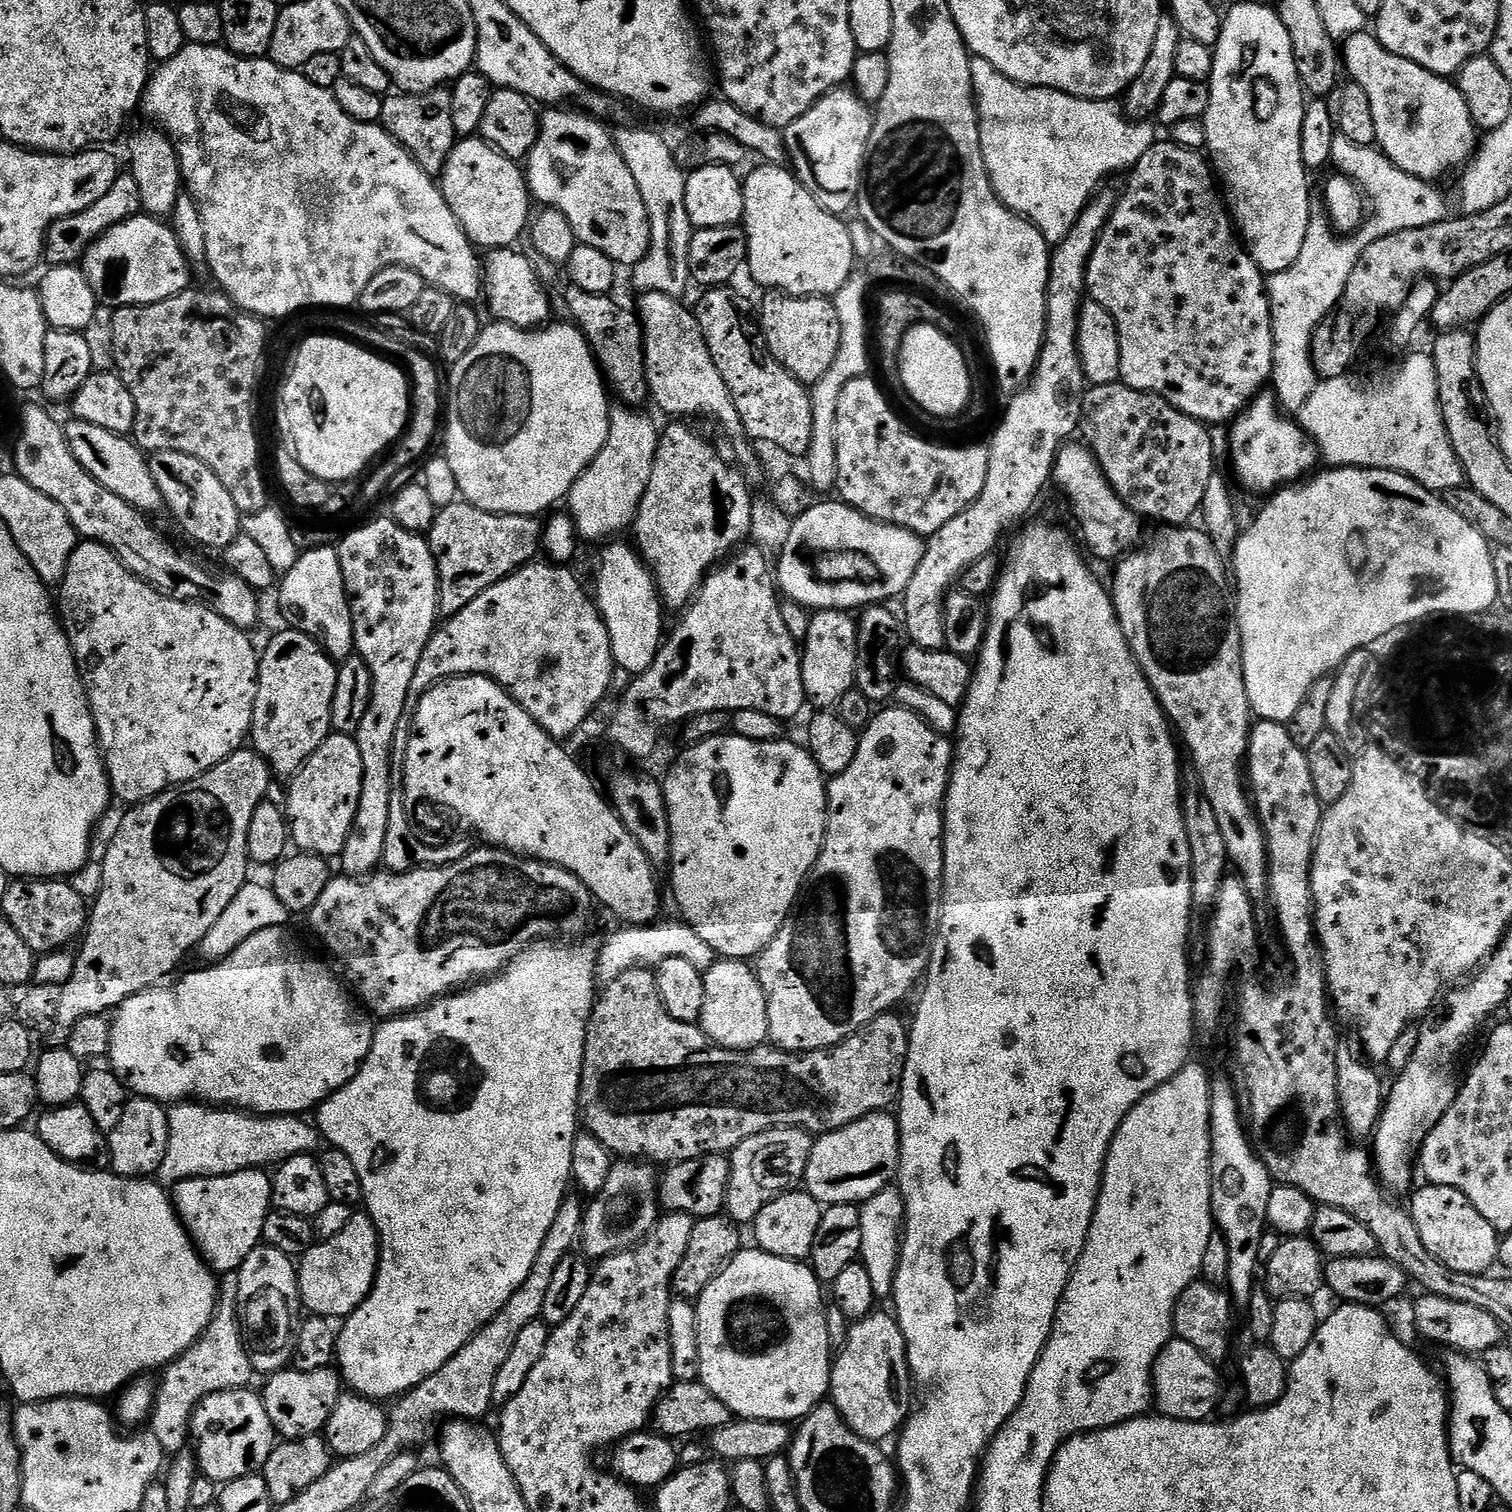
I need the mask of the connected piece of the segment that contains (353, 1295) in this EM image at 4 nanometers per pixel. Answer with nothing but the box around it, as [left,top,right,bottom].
[299,1211,380,1318]

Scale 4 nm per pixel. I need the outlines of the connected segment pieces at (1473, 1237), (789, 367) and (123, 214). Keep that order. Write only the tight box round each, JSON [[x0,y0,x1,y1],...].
[[1410,1183,1500,1276],[758,290,842,386],[43,174,140,266]]

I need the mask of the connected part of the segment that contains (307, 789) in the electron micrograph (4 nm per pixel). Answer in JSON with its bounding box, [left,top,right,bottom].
[286,734,362,858]

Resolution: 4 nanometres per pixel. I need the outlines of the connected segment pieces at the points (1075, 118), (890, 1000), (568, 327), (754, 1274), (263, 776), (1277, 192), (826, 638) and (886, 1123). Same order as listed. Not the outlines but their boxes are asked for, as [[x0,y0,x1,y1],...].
[[972,60,1158,246],[754,706,954,1052],[442,322,612,517],[695,1246,834,1422],[46,750,274,1048],[1202,4,1314,274],[800,608,858,710],[803,1111,900,1205]]

